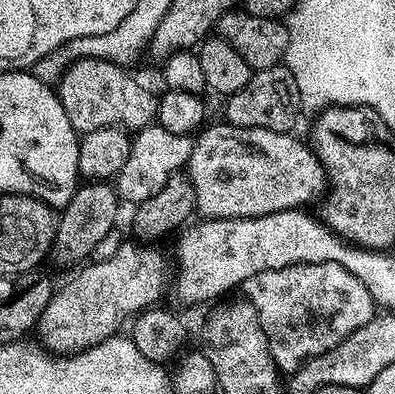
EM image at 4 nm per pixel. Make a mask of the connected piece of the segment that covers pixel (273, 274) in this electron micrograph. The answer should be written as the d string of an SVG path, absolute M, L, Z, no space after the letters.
M309 263L261 271L241 286L246 300L257 311L265 331L271 358L280 374L290 375L302 365L337 347L357 327L365 327L376 316L377 306L365 291L365 283L337 263Z

